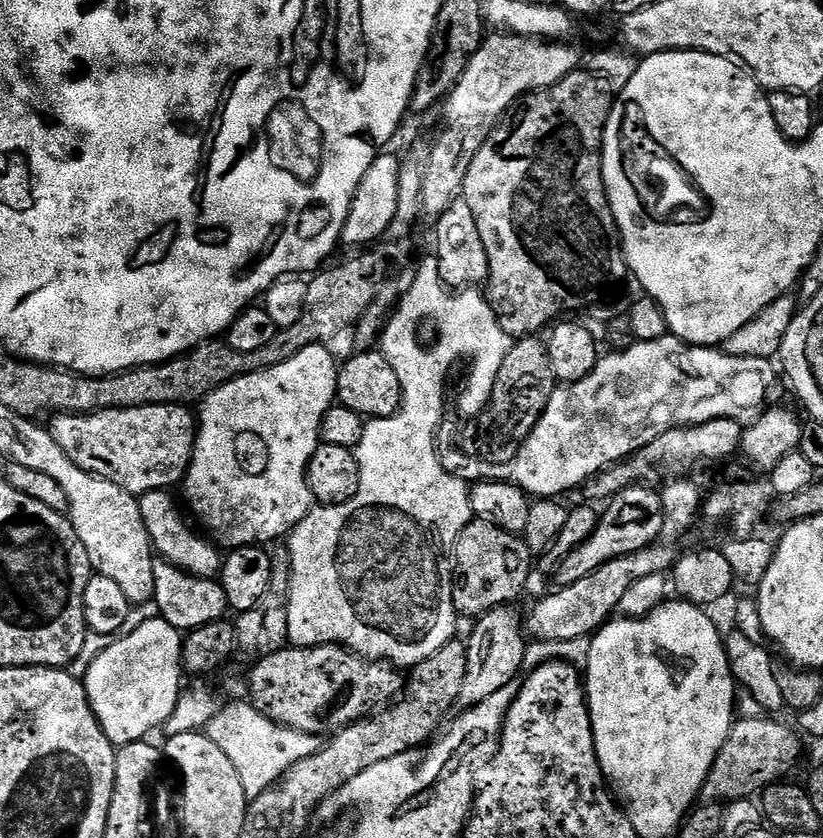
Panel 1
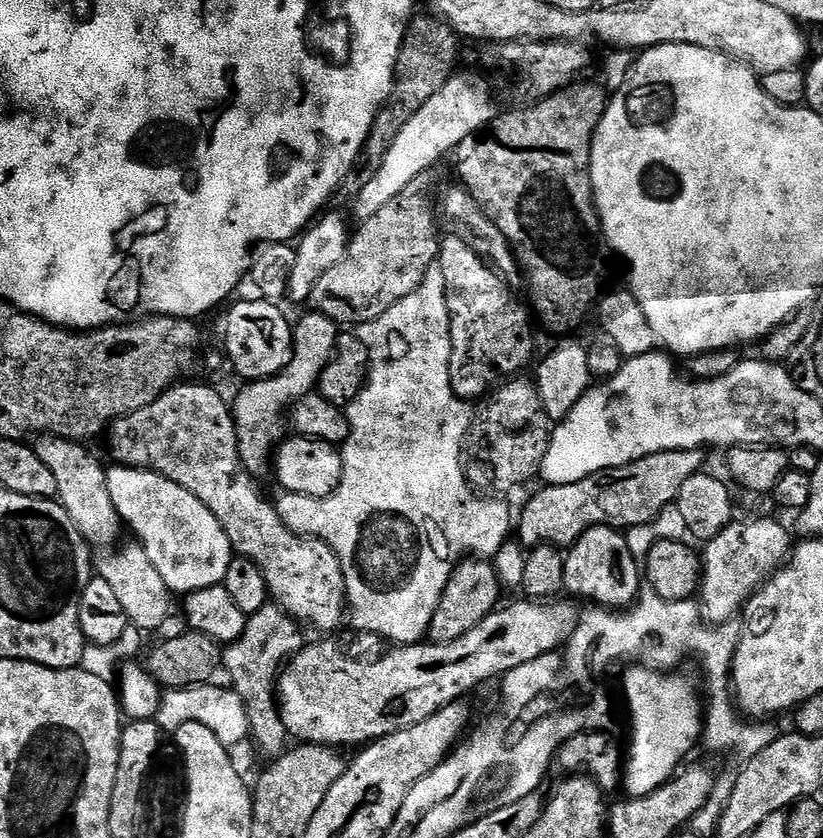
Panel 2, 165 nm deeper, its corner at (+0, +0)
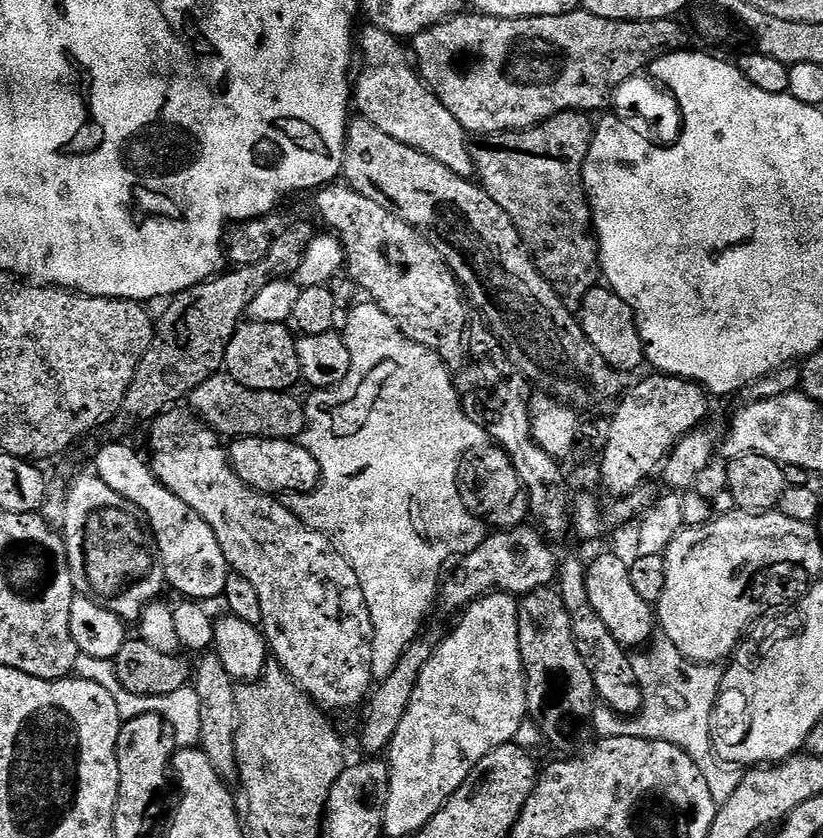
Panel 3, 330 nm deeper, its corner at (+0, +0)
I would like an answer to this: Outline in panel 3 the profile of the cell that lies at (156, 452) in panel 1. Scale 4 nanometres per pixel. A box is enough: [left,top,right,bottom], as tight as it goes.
[148,406,374,713]

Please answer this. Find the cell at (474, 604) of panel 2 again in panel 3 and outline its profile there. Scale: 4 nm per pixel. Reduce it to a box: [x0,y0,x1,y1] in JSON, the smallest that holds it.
[360,628,445,758]

